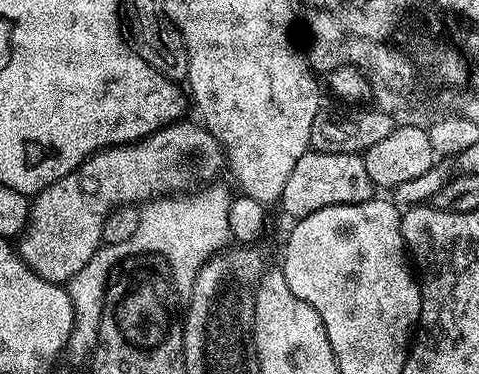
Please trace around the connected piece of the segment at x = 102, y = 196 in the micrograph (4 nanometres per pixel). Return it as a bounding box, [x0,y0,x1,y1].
[19,120,226,284]

